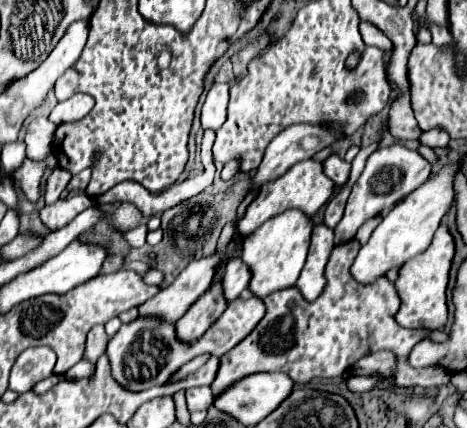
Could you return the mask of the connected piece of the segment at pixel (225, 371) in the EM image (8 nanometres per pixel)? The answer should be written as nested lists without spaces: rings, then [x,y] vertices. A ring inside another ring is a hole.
[[[352,238],[344,246],[336,246],[332,250],[330,262],[326,266],[326,280],[328,282],[326,282],[326,288],[316,302],[304,302],[296,288],[278,290],[278,292],[272,292],[264,298],[266,314],[258,322],[256,330],[252,330],[252,334],[248,334],[248,338],[244,338],[244,342],[240,342],[240,346],[234,346],[228,354],[224,354],[224,358],[220,358],[216,378],[210,384],[214,398],[218,398],[222,392],[226,392],[238,380],[242,380],[250,374],[256,374],[256,372],[284,372],[298,384],[308,384],[312,378],[336,378],[336,376],[342,376],[352,366],[352,362],[356,362],[364,354],[376,352],[376,350],[392,350],[396,354],[400,366],[398,366],[394,382],[398,386],[404,386],[404,388],[414,388],[414,386],[438,388],[438,386],[444,386],[450,382],[450,374],[446,370],[436,368],[436,366],[424,368],[424,370],[412,370],[412,366],[408,366],[408,354],[410,354],[412,346],[416,342],[420,342],[428,334],[428,330],[408,330],[408,328],[402,328],[396,324],[394,316],[396,316],[396,310],[400,306],[400,298],[396,294],[394,284],[386,276],[380,276],[372,284],[360,284],[352,278],[350,266],[352,266],[358,250],[360,250],[360,242],[356,238]]]

